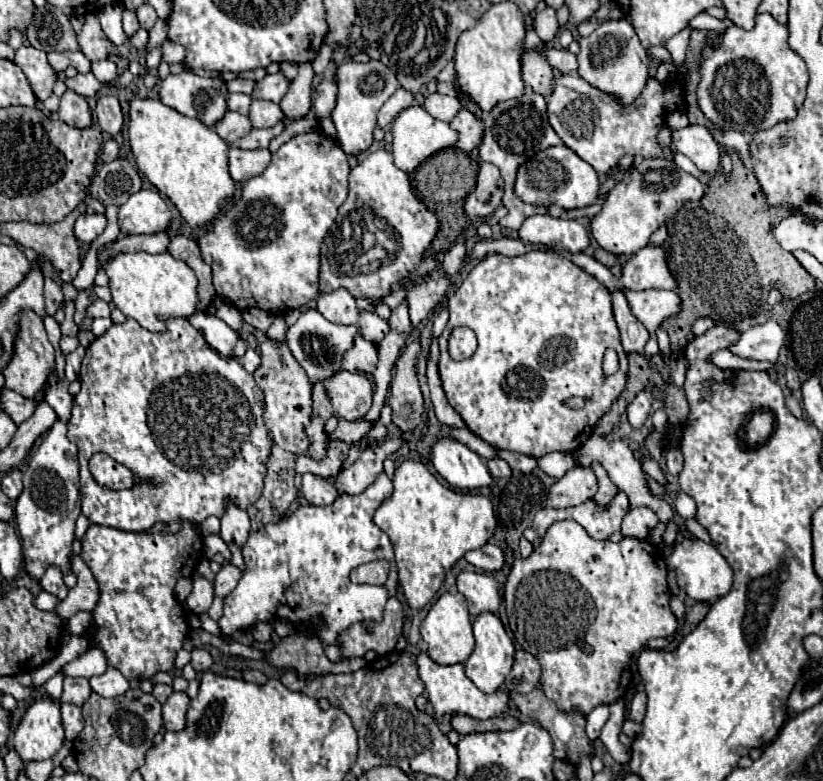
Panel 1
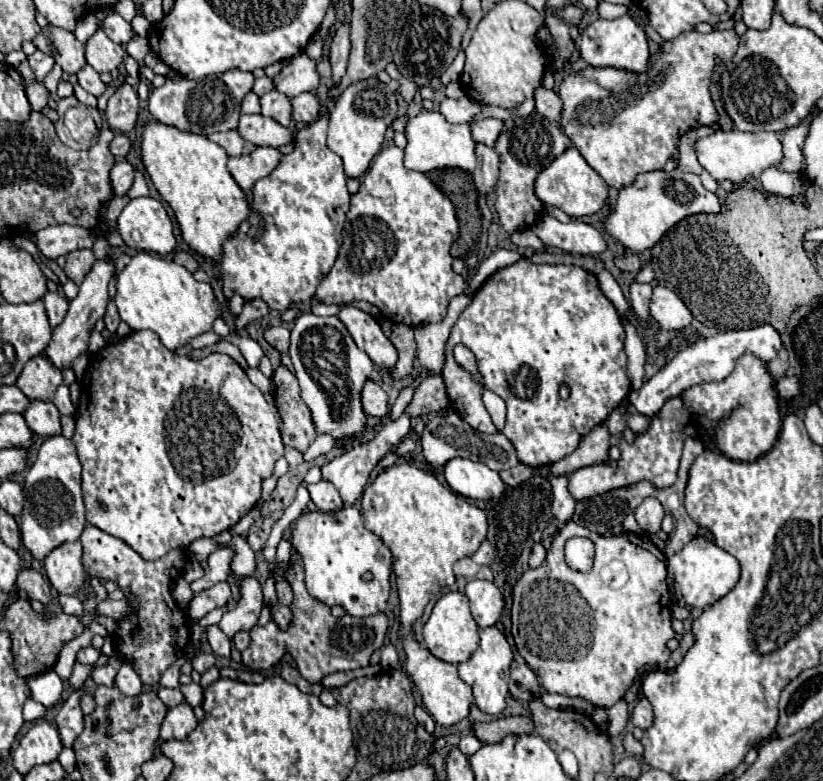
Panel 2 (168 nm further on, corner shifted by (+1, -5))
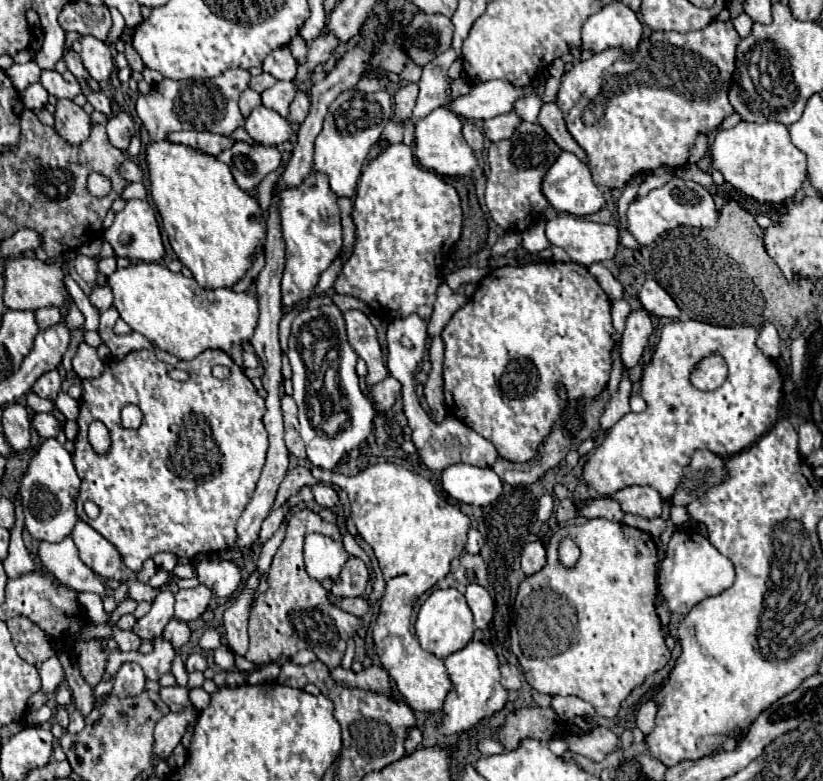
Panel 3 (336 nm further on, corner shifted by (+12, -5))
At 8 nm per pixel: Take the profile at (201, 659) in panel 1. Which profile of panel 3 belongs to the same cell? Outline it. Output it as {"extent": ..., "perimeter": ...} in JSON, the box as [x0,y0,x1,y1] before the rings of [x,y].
{"extent":[185,654,207,672],"perimeter":[[[189,654],[187,662],[185,662],[185,668],[187,668],[187,672],[193,672],[193,670],[203,672],[207,668],[207,660],[201,654]]]}

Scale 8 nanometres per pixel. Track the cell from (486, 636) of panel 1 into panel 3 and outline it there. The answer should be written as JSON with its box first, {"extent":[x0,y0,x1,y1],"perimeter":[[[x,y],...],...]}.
{"extent":[437,640,507,734],"perimeter":[[[471,640],[465,648],[449,654],[445,658],[445,668],[449,672],[449,680],[453,684],[455,700],[445,700],[445,704],[443,704],[443,718],[441,718],[441,724],[437,726],[437,730],[441,734],[457,734],[457,732],[469,730],[479,720],[499,712],[505,706],[507,690],[501,686],[499,660],[489,644]]]}

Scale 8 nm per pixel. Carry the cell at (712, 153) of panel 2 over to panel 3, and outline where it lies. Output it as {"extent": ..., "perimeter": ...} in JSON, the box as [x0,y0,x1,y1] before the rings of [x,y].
{"extent":[713,120,807,204],"perimeter":[[[767,120],[765,124],[739,122],[729,130],[721,130],[713,142],[713,168],[721,170],[725,182],[733,184],[743,194],[769,204],[781,204],[795,196],[807,180],[805,154],[793,146],[789,128]]]}

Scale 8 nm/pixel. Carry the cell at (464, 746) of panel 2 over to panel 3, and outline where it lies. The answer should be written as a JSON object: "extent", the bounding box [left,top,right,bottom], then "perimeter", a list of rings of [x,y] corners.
{"extent":[479,740,503,756],"perimeter":[[[483,740],[483,742],[479,742],[479,750],[483,756],[491,756],[491,754],[501,754],[503,746],[493,740]]]}

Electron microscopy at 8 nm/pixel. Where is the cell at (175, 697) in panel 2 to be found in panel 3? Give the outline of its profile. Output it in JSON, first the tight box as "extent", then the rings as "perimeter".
{"extent":[161,686,189,712],"perimeter":[[[173,686],[173,688],[161,688],[161,698],[165,700],[165,704],[171,708],[171,712],[181,712],[181,708],[189,706],[189,694],[185,686]]]}

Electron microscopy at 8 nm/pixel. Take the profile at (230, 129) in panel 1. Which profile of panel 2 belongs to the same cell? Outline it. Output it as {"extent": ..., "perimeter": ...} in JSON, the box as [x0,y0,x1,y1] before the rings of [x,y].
{"extent":[236,114,292,148],"perimeter":[[[262,114],[240,116],[240,124],[236,128],[240,136],[256,146],[272,146],[278,148],[282,144],[292,142],[292,134],[288,128],[280,126],[276,120],[266,118]]]}

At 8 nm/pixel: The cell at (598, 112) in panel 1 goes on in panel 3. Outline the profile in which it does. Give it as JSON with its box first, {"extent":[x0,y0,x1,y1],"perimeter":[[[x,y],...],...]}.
{"extent":[557,20,739,188],"perimeter":[[[713,20],[709,22],[703,30],[695,30],[695,32],[685,32],[685,34],[677,34],[677,32],[653,32],[649,38],[643,38],[639,42],[639,48],[635,52],[623,52],[619,48],[607,48],[599,54],[593,54],[589,60],[581,60],[577,62],[569,72],[563,74],[561,78],[561,88],[557,94],[557,106],[563,112],[563,118],[567,122],[567,130],[571,132],[571,136],[577,140],[577,144],[587,152],[589,156],[589,166],[591,166],[591,174],[595,184],[599,186],[607,186],[607,188],[625,188],[625,184],[637,176],[637,174],[649,174],[661,166],[669,166],[669,168],[681,168],[687,164],[691,148],[695,144],[695,138],[699,134],[711,134],[715,130],[715,126],[719,126],[727,116],[731,116],[731,104],[729,104],[729,84],[731,84],[731,76],[735,70],[735,48],[739,44],[739,34],[733,26],[731,20]]]}

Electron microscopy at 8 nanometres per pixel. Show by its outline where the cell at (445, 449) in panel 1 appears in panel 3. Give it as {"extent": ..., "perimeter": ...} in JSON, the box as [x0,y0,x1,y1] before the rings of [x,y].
{"extent":[443,464,503,506],"perimeter":[[[453,464],[443,470],[443,488],[449,496],[471,506],[487,506],[503,492],[501,478],[491,468]]]}

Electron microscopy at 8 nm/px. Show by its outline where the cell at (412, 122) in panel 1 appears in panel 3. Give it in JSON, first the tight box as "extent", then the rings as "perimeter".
{"extent":[415,108,477,176],"perimeter":[[[437,108],[429,116],[425,116],[417,126],[415,126],[415,156],[421,166],[427,170],[433,170],[437,174],[449,174],[449,176],[459,176],[459,174],[469,174],[477,166],[477,156],[465,142],[461,134],[461,120],[449,110],[449,108]]]}

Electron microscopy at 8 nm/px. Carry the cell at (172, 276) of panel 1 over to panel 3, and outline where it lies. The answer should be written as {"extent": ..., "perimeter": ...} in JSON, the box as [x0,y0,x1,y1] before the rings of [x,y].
{"extent":[107,264,259,360],"perimeter":[[[131,264],[129,268],[117,268],[115,274],[107,278],[115,302],[113,306],[119,310],[121,318],[139,334],[143,334],[147,340],[155,342],[161,350],[173,354],[177,360],[193,360],[205,350],[229,350],[233,344],[245,346],[249,344],[257,320],[259,320],[259,296],[255,290],[247,292],[235,292],[229,288],[217,288],[217,290],[203,290],[199,288],[195,278],[185,278],[183,274],[173,274],[163,264]]]}

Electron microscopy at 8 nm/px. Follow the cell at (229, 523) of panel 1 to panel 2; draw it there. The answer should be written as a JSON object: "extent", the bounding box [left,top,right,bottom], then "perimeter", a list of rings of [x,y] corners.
{"extent":[228,534,256,576],"perimeter":[[[242,534],[232,536],[228,546],[234,552],[234,558],[232,558],[232,564],[230,564],[232,574],[234,576],[250,576],[250,574],[254,574],[254,570],[256,570],[254,550],[248,546],[246,536],[242,536]]]}

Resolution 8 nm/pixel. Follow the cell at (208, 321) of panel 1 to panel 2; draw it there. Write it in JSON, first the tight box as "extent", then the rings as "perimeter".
{"extent":[246,368,270,400],"perimeter":[[[246,368],[246,374],[248,374],[248,378],[252,380],[252,384],[254,384],[254,386],[258,386],[258,388],[266,394],[266,398],[270,400],[270,392],[268,392],[270,380],[268,380],[260,370],[256,370],[256,368]]]}

